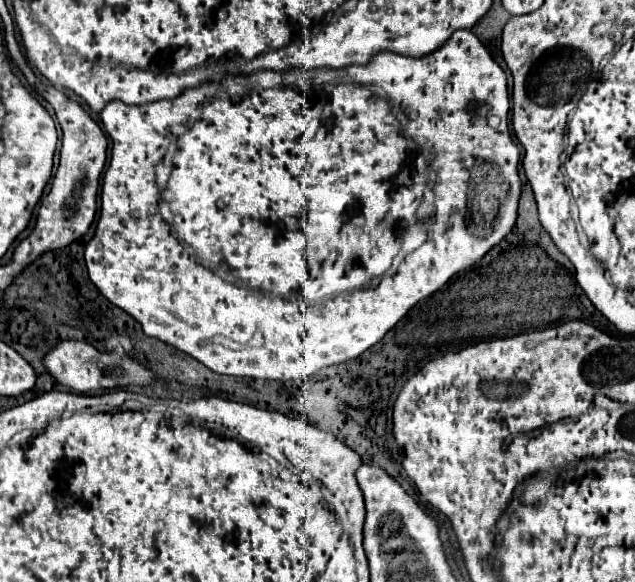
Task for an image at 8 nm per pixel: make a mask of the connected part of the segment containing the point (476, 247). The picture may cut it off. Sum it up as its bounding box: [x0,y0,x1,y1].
[85,31,521,381]

